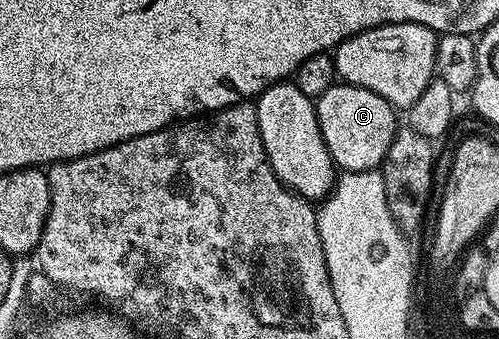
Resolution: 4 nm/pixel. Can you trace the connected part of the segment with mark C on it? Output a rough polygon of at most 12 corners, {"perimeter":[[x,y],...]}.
{"perimeter":[[335,83],[316,98],[339,170],[377,170],[400,128],[376,91]]}

